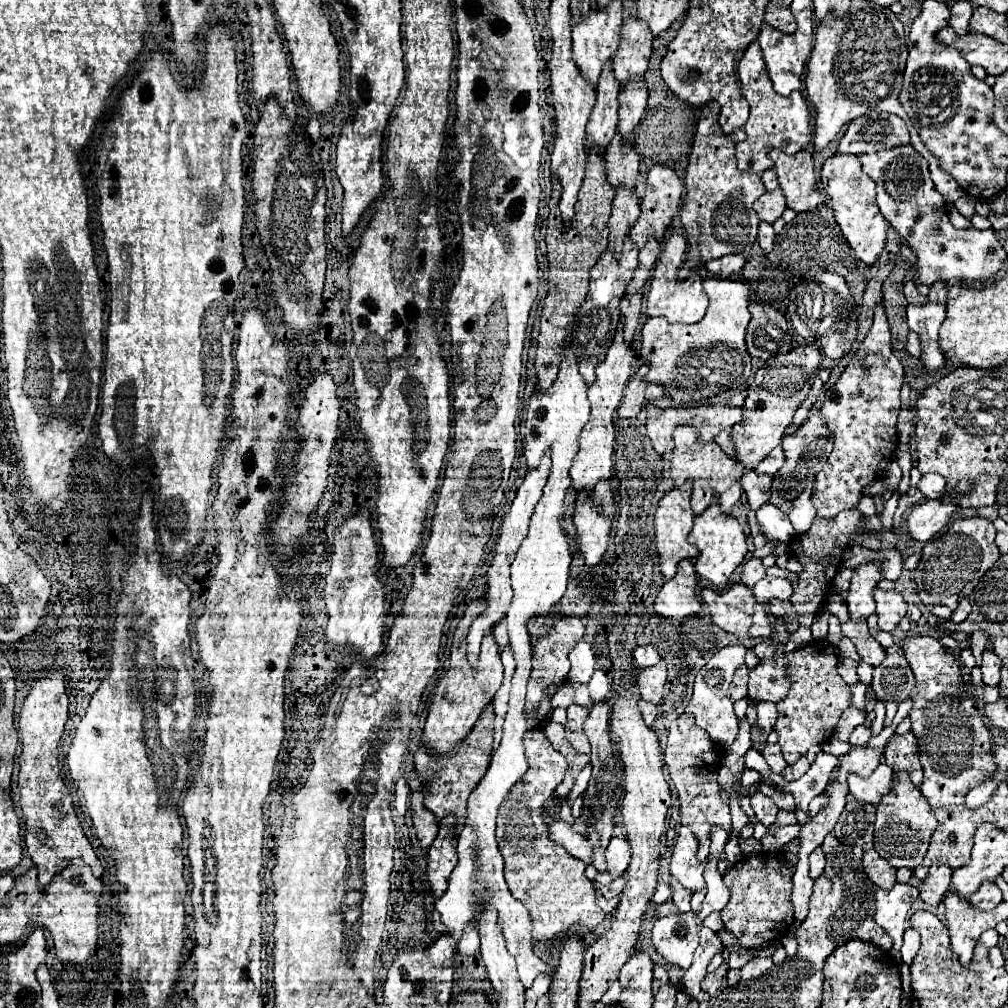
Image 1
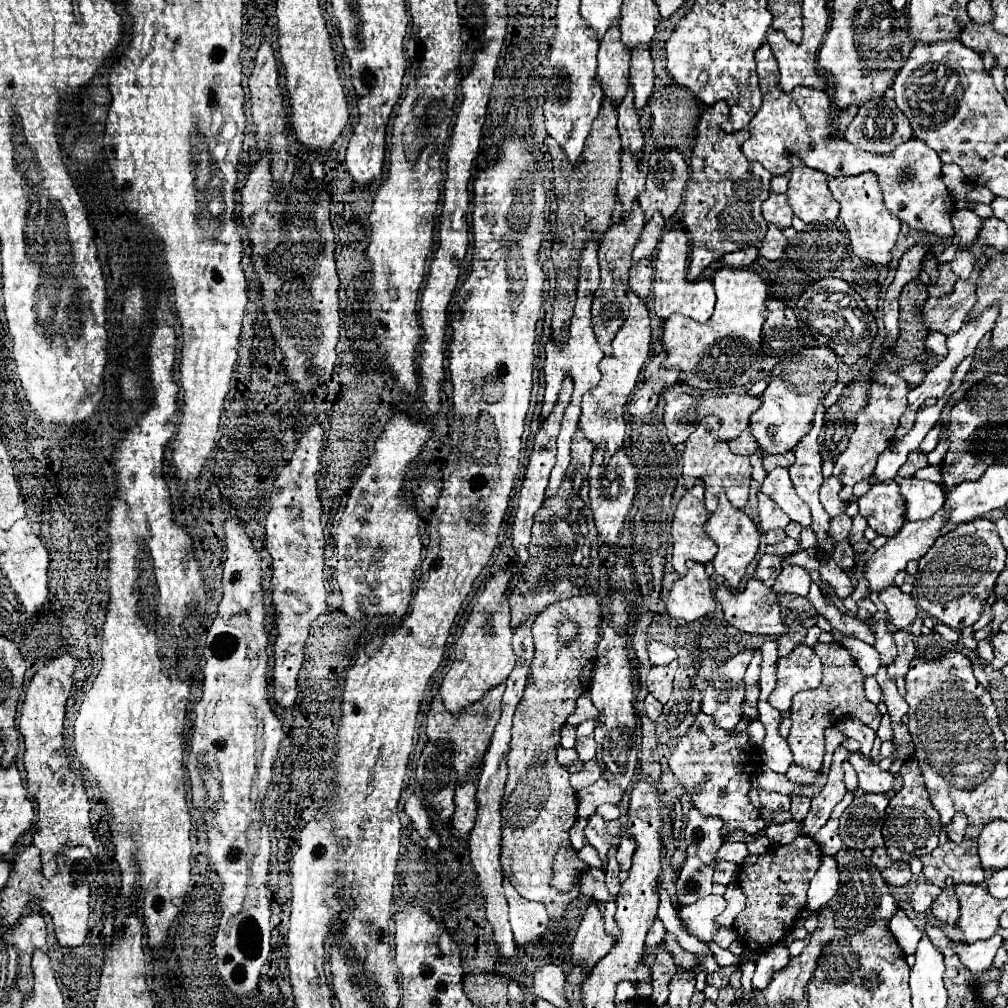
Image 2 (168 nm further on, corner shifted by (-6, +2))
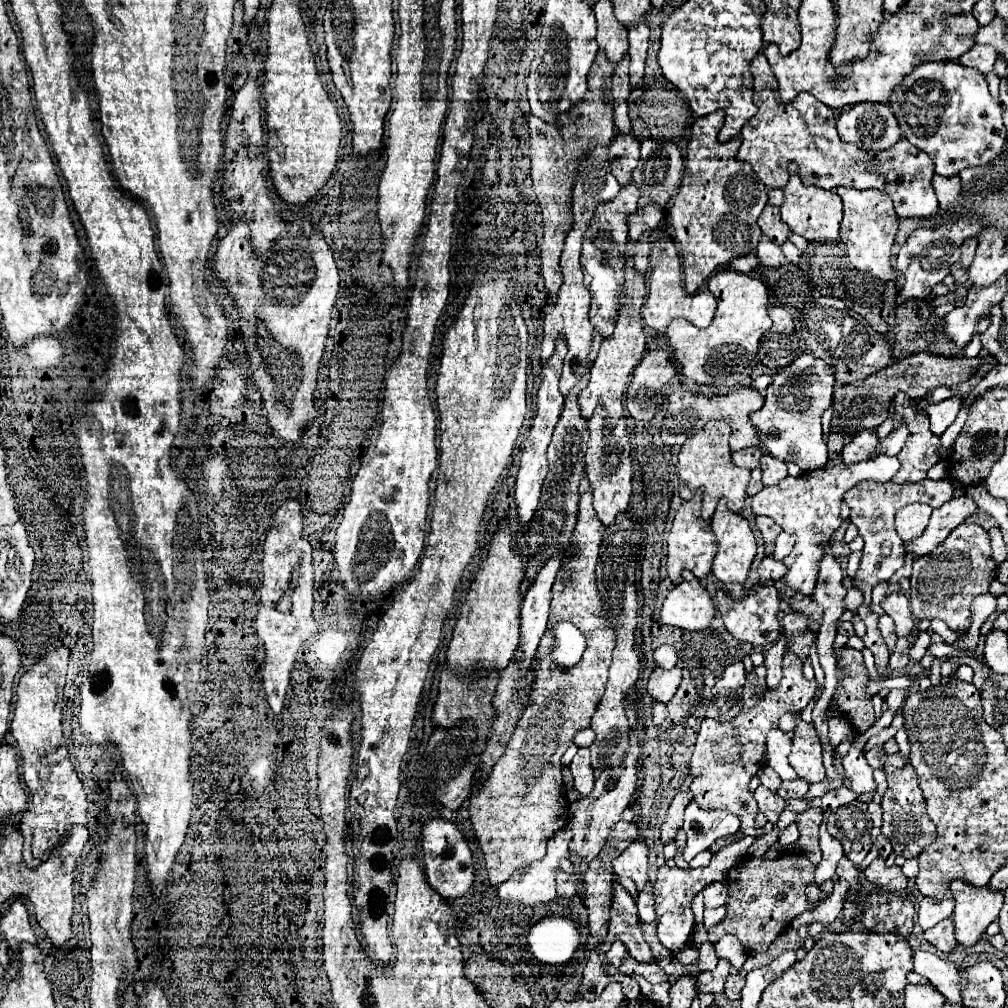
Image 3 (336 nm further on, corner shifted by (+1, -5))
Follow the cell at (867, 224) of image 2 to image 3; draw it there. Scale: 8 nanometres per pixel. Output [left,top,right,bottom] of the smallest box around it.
[836,188,898,282]

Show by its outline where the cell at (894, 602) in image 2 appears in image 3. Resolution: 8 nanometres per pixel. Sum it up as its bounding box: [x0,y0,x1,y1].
[882,591,914,636]

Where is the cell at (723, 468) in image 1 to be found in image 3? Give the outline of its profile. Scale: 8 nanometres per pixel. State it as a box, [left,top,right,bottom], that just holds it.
[678,420,750,522]

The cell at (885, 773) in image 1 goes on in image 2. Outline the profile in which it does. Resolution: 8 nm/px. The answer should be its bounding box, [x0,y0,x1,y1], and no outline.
[849,753,893,793]

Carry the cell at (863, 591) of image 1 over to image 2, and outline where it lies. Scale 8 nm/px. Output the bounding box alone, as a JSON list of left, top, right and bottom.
[865,509,949,591]

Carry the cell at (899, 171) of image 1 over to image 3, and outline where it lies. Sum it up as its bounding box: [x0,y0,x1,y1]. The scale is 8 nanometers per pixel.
[738,52,938,220]

